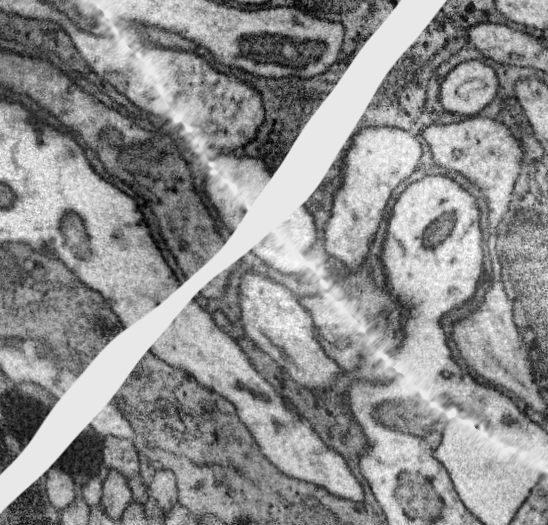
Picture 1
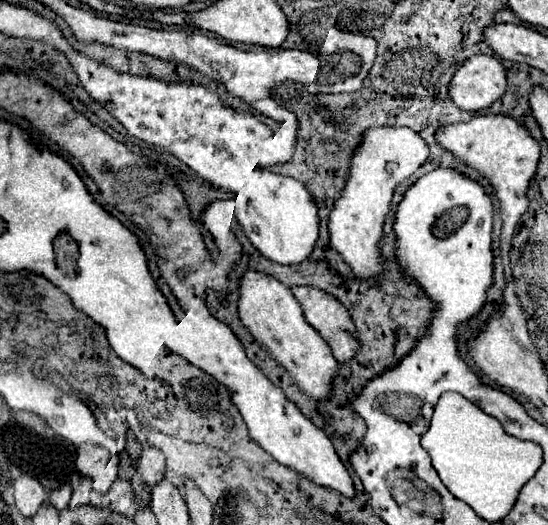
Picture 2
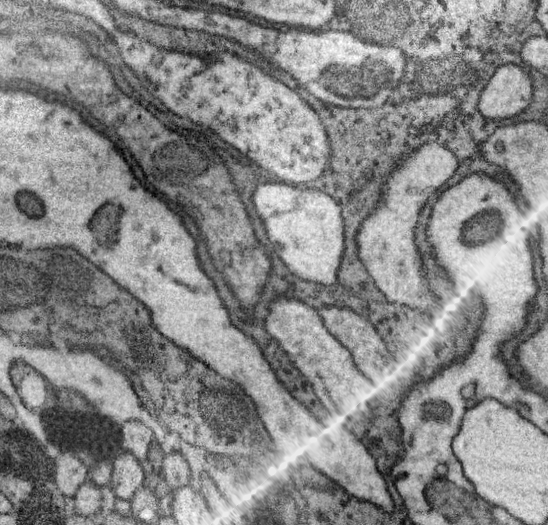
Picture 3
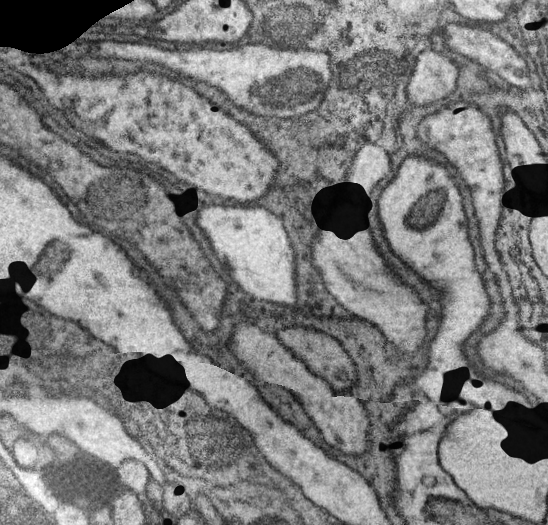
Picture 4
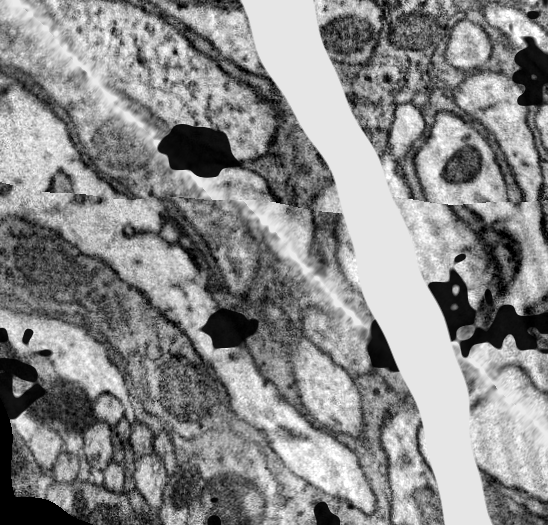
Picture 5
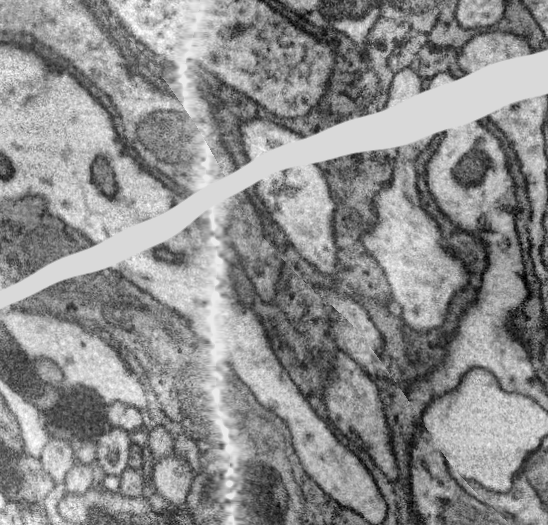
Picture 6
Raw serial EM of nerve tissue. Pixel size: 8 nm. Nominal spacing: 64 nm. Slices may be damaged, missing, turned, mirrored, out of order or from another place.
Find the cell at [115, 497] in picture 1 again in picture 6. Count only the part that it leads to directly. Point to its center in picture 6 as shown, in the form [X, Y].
[113, 447]

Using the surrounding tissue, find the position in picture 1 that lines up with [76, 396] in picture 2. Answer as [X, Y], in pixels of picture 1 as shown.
[79, 362]

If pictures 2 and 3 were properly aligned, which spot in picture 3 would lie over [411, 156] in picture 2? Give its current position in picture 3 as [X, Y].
[433, 170]

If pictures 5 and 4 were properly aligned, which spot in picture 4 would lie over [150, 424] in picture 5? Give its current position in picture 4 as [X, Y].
[181, 477]

